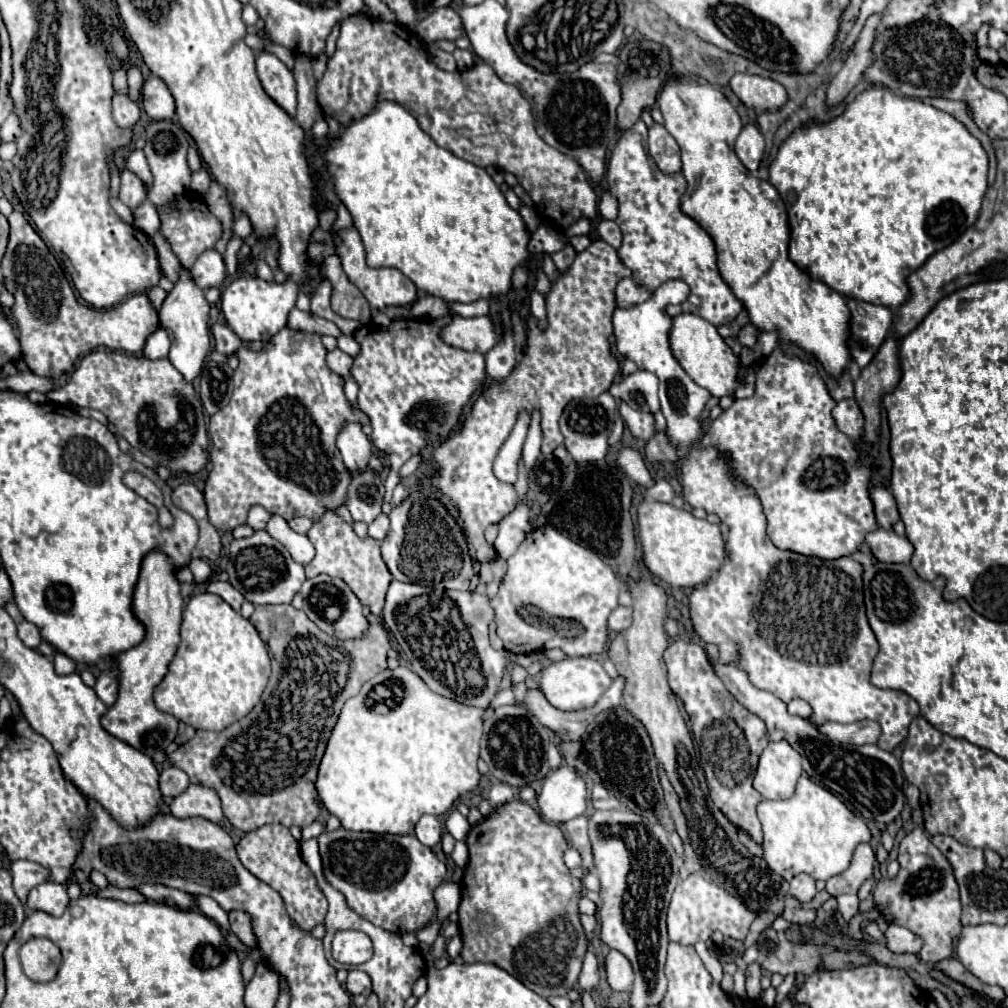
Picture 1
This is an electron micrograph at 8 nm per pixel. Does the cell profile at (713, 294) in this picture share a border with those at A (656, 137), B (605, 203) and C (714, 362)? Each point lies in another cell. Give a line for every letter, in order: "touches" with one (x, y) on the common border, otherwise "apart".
A: touches (654, 160)
B: touches (616, 201)
C: touches (696, 315)

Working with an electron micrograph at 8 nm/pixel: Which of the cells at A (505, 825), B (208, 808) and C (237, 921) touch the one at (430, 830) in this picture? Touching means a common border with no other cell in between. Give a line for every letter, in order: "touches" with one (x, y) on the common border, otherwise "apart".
A: apart
B: apart
C: apart

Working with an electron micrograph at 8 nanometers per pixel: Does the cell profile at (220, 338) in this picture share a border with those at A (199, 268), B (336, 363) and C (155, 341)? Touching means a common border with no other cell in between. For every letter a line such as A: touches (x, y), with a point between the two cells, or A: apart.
A: apart
B: apart
C: apart

